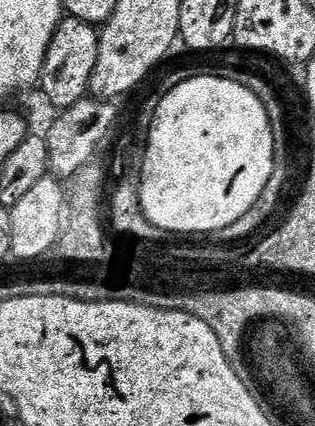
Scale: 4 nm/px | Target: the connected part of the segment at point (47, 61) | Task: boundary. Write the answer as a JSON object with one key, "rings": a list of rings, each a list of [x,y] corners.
{"rings":[[[73,18],[63,19],[54,31],[44,58],[40,89],[42,88],[47,102],[56,108],[55,110],[68,109],[87,99],[92,70],[96,70],[96,58],[100,54],[99,35],[99,29],[95,25]]]}

